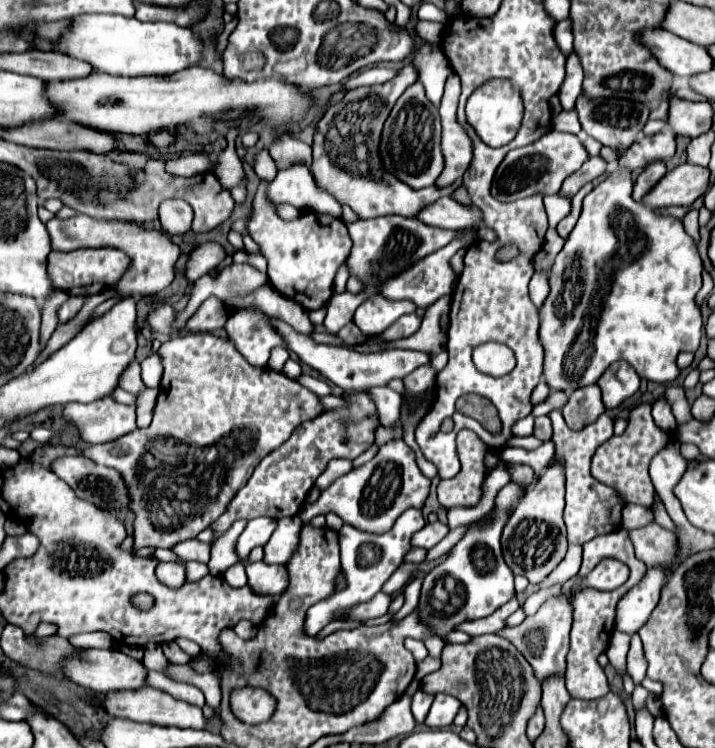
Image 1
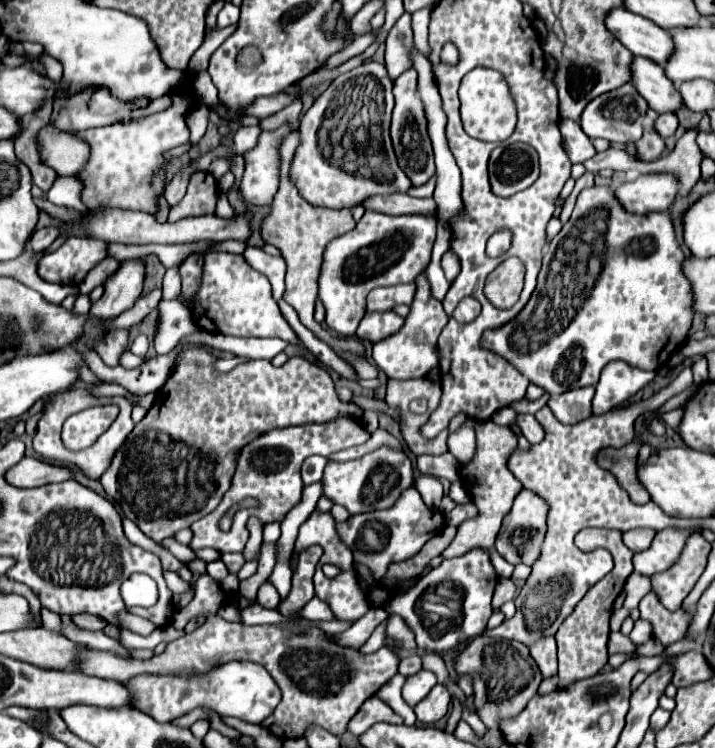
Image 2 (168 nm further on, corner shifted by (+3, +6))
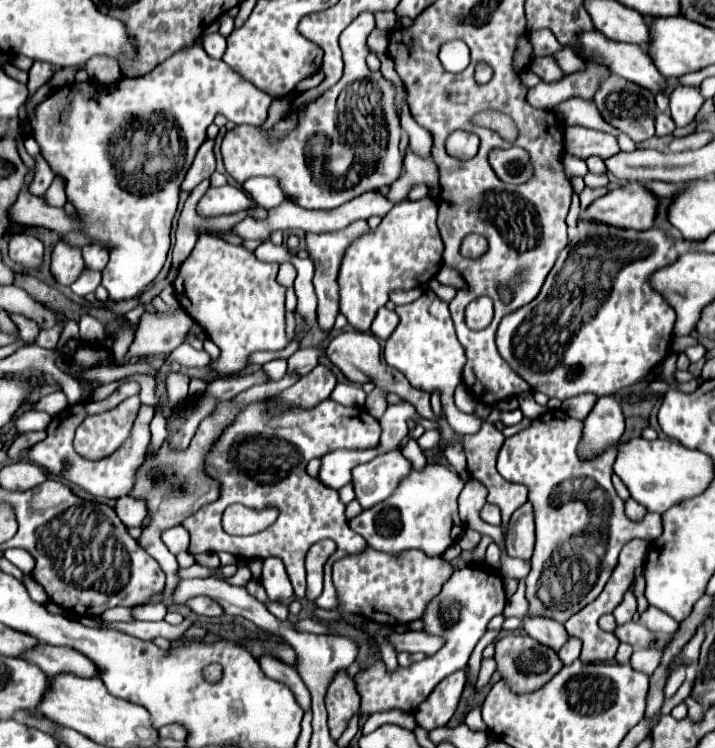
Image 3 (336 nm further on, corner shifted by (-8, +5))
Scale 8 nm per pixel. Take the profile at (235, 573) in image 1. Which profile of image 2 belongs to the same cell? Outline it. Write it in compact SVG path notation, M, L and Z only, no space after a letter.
M216 560L216 562L206 564L206 572L208 572L214 580L222 580L222 578L228 576L228 570L226 570L226 566L224 566L222 560Z

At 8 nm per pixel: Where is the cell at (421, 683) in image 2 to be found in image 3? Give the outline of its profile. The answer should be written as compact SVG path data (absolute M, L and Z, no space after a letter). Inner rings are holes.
M469 565L453 571L449 581L443 585L443 591L435 595L421 621L423 621L423 631L429 635L443 637L445 645L425 661L411 665L407 669L397 669L395 673L387 673L383 661L377 661L373 667L363 669L355 681L359 681L359 691L363 697L361 713L375 713L375 711L385 711L385 709L403 709L403 711L413 711L417 705L435 689L439 681L443 681L447 675L465 669L469 655L477 641L485 635L489 621L503 613L503 607L507 603L505 587L503 587L503 577L491 569ZM457 607L457 615L451 613L451 609Z

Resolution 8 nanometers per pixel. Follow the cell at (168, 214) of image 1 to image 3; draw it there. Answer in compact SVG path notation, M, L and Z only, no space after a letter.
M205 141L199 151L197 151L197 157L193 161L193 165L189 167L183 183L181 183L181 189L185 193L191 193L203 179L209 179L215 171L215 155L213 155L213 141Z

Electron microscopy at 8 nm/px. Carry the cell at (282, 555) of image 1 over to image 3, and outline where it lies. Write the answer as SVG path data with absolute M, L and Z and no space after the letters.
M239 567L231 579L225 579L231 585L247 585L251 581L251 571L247 567Z

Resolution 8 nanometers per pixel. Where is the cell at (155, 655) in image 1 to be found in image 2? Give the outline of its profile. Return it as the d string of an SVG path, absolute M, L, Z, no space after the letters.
M124 612L124 624L120 624L120 628L136 632L140 636L148 636L156 626L150 620L144 620L140 616L132 616L130 612Z

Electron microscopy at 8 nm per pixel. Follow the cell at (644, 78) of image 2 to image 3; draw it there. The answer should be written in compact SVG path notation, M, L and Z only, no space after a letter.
M593 31L581 33L581 49L589 59L607 65L615 75L649 89L651 93L663 93L667 89L667 81L653 65L653 57L639 45L611 41L603 33Z

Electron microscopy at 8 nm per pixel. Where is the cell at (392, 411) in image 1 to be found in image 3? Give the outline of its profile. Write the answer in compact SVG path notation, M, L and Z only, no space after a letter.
M389 451L369 463L357 465L353 475L355 499L363 509L371 509L395 493L399 483L411 473L413 465L401 451Z

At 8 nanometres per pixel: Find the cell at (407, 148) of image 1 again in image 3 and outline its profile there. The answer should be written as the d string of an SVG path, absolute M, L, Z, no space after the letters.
M407 147L405 151L405 161L403 161L403 179L395 181L395 185L391 185L391 197L395 197L395 201L399 201L399 197L405 197L413 185L417 183L425 183L425 185L433 185L435 189L439 189L439 167L433 161L433 157L419 157L417 153L413 153L411 147Z

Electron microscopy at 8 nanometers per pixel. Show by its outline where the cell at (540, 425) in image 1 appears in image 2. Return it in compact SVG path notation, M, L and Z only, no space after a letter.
M518 414L518 416L516 416L516 424L520 426L522 434L528 438L528 442L530 442L530 444L540 442L540 438L544 438L544 430L542 430L542 426L538 424L538 420L536 420L534 416Z

